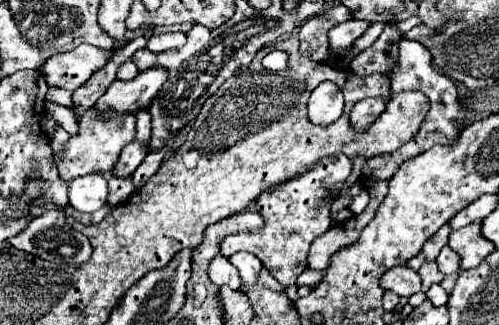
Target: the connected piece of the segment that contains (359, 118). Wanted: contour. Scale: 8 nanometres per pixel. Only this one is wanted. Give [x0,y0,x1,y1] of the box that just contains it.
[350,98,386,130]

